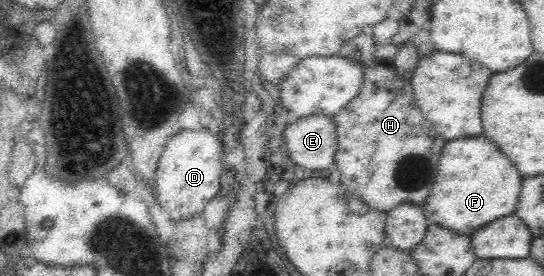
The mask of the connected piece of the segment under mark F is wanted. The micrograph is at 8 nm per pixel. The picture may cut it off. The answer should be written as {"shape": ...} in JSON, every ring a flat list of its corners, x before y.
{"shape":[[484,136,452,140,442,150,436,184,424,202,424,212,428,220,444,228,456,230,458,234,472,234,478,230,478,226,512,214,518,206,520,186,522,176,514,164,492,144,492,140]]}

